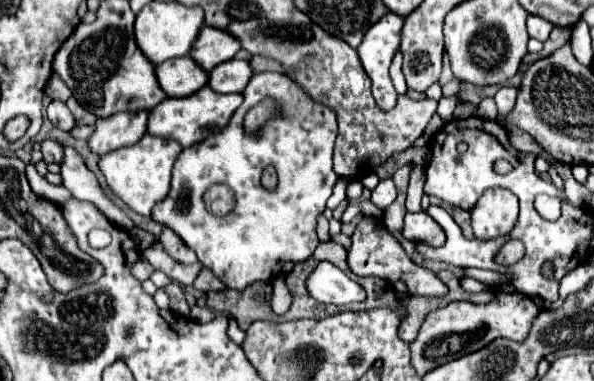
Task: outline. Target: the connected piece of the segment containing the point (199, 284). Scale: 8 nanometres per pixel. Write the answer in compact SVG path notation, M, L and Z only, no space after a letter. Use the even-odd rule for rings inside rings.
M206 268L200 270L198 278L194 280L194 288L196 290L202 290L202 292L210 292L210 290L222 290L222 282L218 282L218 278L214 278L214 274Z

